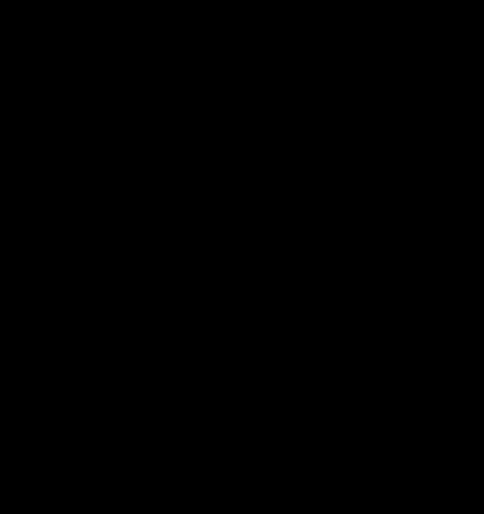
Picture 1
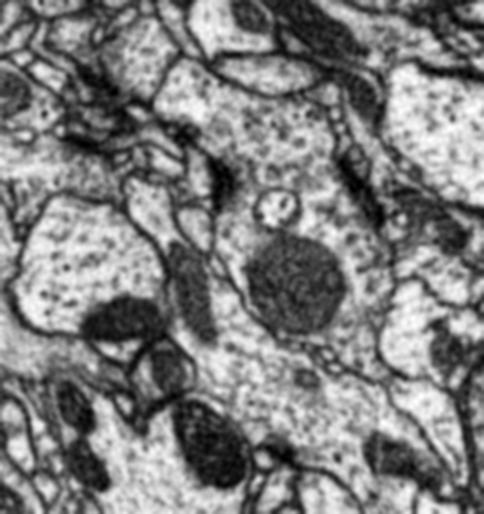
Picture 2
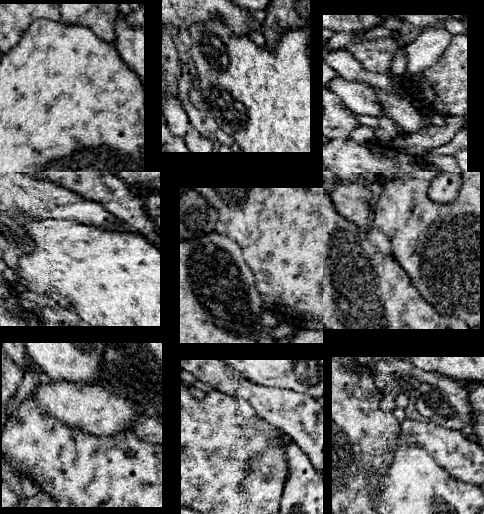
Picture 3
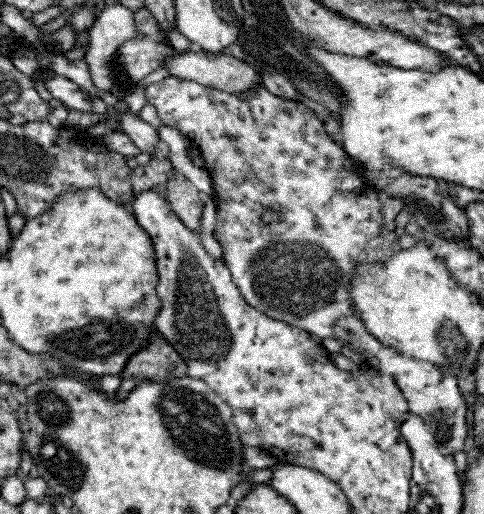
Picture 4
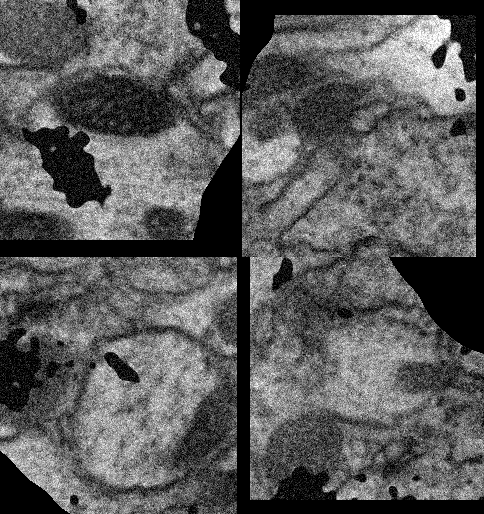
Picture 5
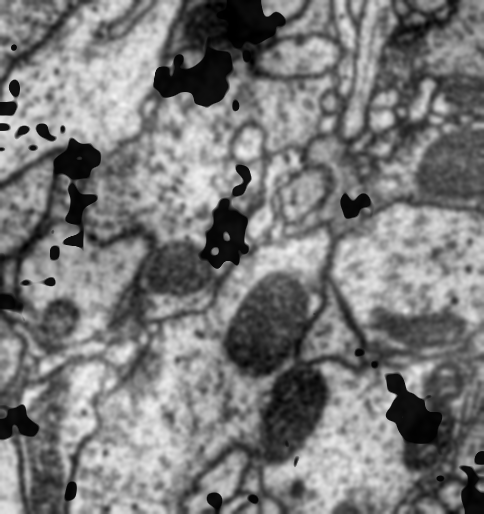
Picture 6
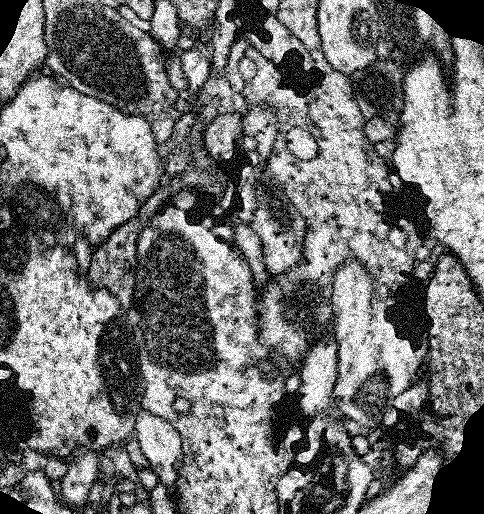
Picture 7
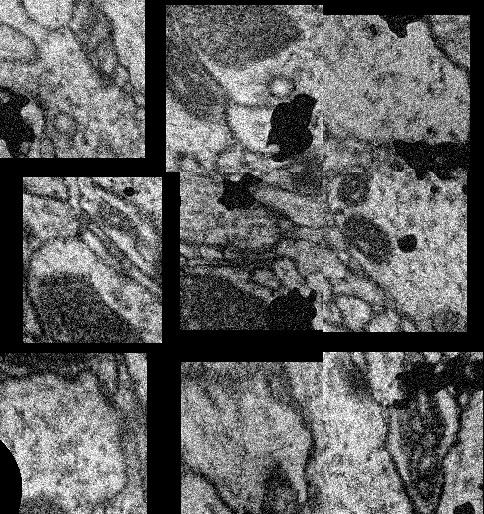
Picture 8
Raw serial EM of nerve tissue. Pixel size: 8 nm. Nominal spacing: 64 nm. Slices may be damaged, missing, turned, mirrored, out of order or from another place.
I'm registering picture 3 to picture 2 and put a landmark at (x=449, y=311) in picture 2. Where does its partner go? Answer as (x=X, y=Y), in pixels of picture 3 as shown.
(x=453, y=490)

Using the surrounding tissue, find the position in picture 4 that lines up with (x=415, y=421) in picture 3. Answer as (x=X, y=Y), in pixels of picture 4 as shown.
(x=420, y=241)

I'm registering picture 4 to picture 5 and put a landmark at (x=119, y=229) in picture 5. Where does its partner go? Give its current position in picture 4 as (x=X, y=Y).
(x=104, y=504)

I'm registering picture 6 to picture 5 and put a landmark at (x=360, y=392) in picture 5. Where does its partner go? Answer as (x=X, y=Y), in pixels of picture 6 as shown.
(x=100, y=287)

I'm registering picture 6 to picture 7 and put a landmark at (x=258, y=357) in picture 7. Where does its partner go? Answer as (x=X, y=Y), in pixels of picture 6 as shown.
(x=189, y=319)

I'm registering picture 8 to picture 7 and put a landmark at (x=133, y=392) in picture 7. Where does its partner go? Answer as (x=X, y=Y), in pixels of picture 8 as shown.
(x=218, y=102)

